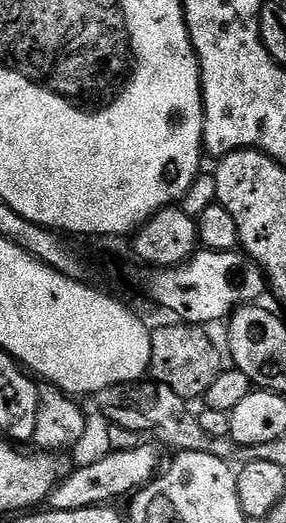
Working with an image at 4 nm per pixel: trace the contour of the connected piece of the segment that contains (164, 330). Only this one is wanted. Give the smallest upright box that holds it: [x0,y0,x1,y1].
[149,323,224,399]

